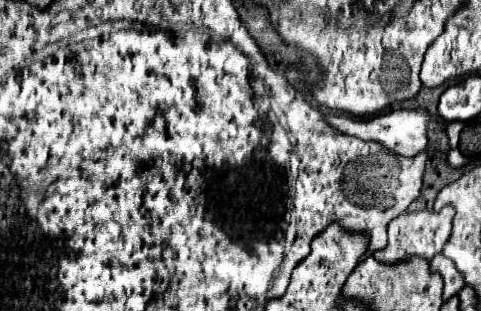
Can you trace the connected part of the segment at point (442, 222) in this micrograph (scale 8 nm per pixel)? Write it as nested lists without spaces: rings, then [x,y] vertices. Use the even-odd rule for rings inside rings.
[[[450,204],[438,212],[434,212],[430,208],[424,208],[418,212],[404,212],[402,216],[394,218],[388,224],[388,246],[382,248],[382,252],[376,252],[374,256],[382,262],[396,262],[396,260],[402,260],[412,254],[432,260],[432,256],[444,248],[444,242],[450,236],[452,218],[454,218],[454,206],[450,206]]]

